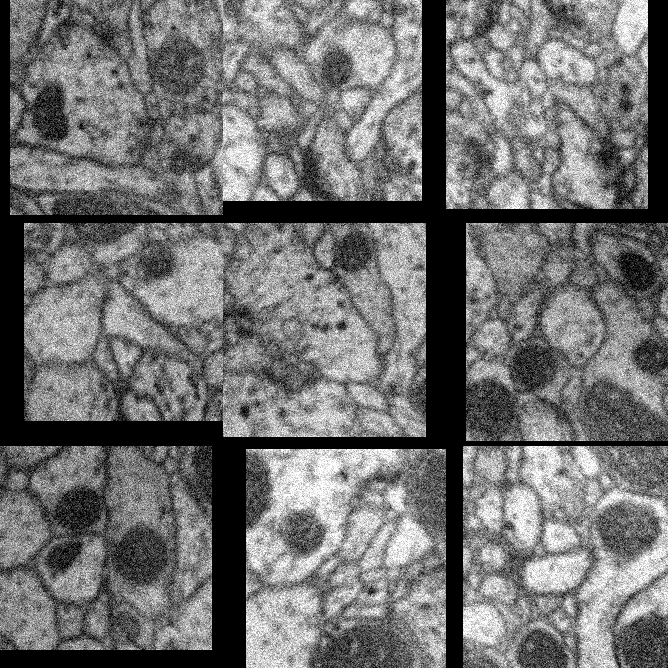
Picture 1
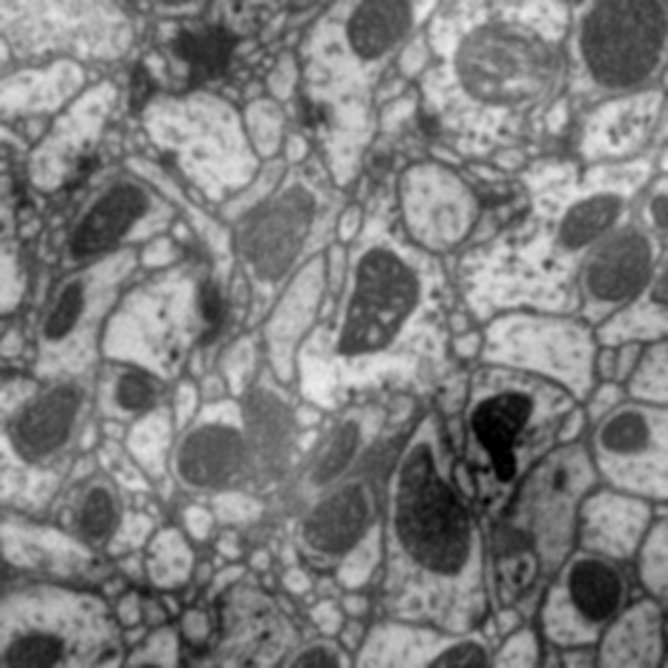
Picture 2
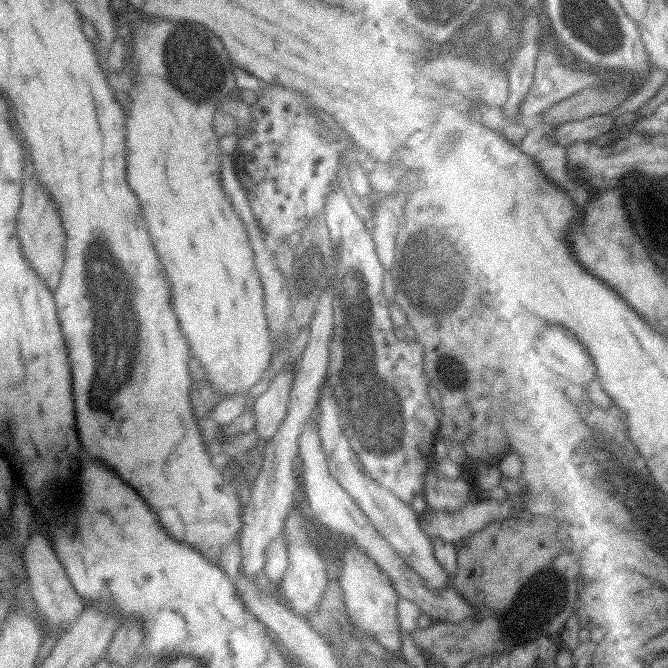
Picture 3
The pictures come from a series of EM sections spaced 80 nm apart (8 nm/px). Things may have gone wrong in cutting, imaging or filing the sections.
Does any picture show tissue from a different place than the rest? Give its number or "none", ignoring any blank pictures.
3

